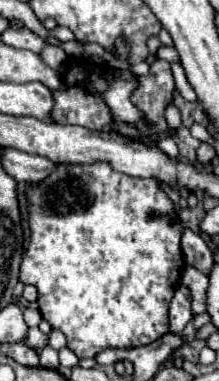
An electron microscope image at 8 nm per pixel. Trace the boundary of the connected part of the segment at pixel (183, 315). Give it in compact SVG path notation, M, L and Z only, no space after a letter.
M179 286L171 306L169 306L169 322L171 322L171 332L183 332L187 322L193 318L191 312L191 292L187 286Z

